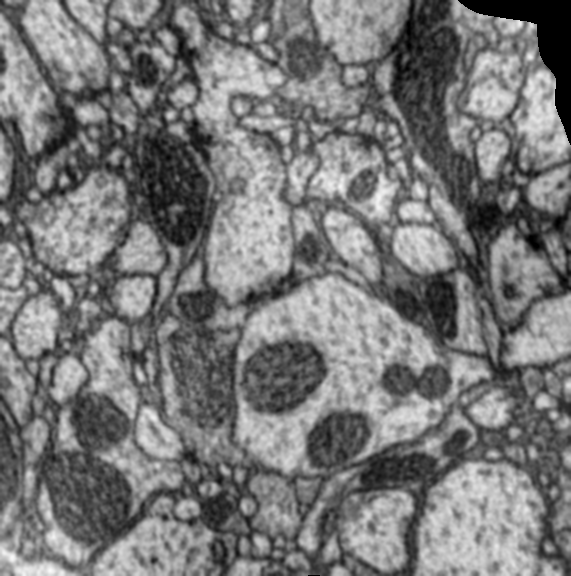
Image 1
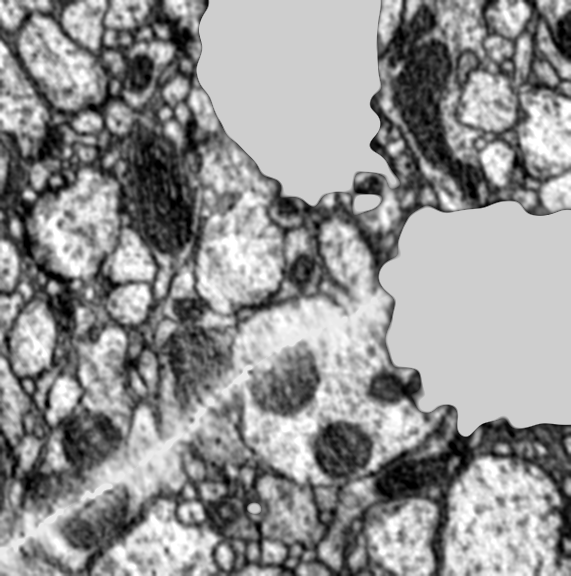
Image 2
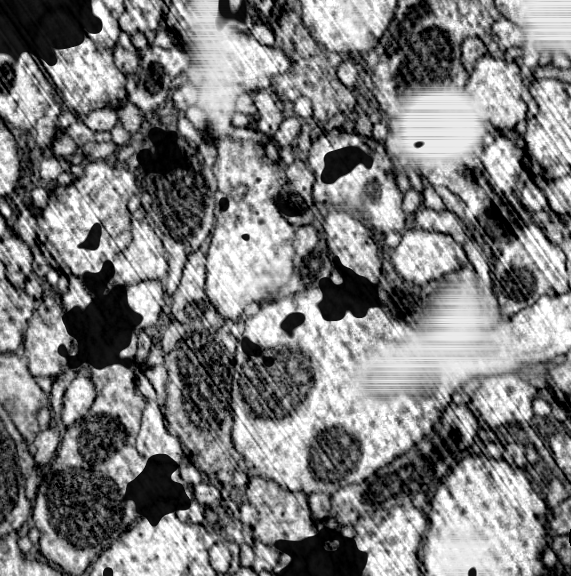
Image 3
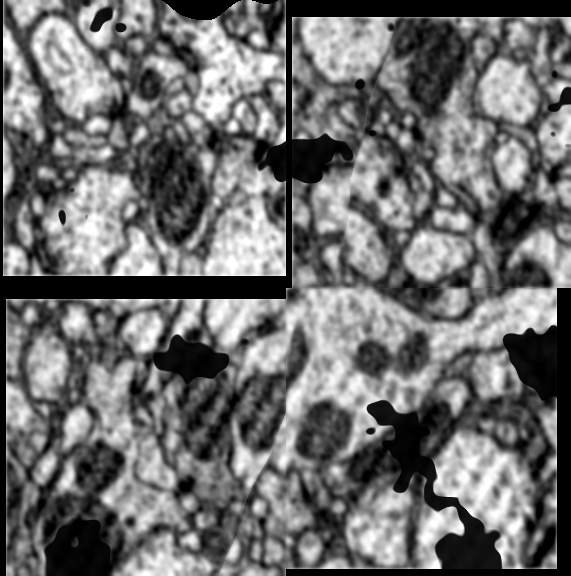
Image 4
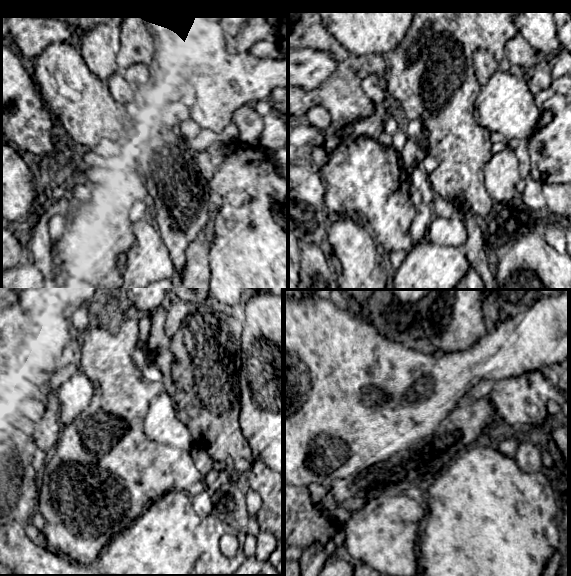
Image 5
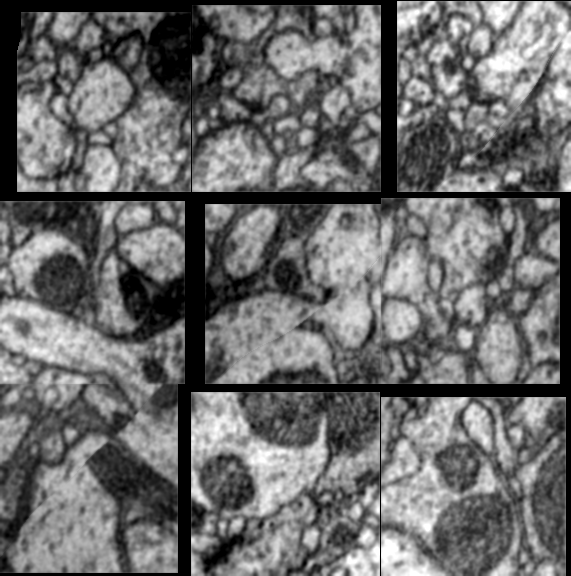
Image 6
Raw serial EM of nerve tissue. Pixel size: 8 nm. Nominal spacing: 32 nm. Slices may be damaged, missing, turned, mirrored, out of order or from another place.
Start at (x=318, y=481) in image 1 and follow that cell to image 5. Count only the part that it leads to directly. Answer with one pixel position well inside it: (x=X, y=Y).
(x=318, y=493)

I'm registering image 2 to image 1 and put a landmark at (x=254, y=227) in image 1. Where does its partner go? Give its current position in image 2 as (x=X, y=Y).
(x=245, y=246)

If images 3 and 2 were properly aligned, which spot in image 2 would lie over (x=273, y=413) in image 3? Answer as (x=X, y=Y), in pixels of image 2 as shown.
(x=280, y=408)

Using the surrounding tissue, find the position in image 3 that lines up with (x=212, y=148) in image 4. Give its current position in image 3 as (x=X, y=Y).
(x=215, y=143)

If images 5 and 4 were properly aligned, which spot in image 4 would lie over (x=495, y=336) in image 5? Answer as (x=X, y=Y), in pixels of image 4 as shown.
(x=481, y=309)

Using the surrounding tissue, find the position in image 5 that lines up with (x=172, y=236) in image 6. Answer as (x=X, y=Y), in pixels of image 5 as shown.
(x=412, y=258)

